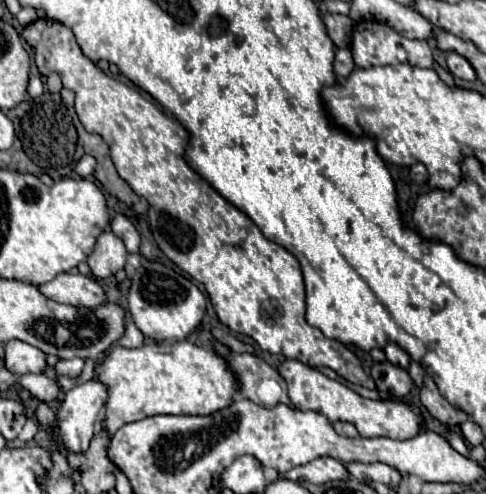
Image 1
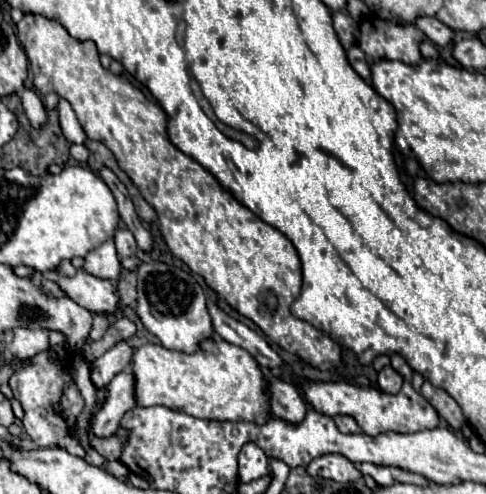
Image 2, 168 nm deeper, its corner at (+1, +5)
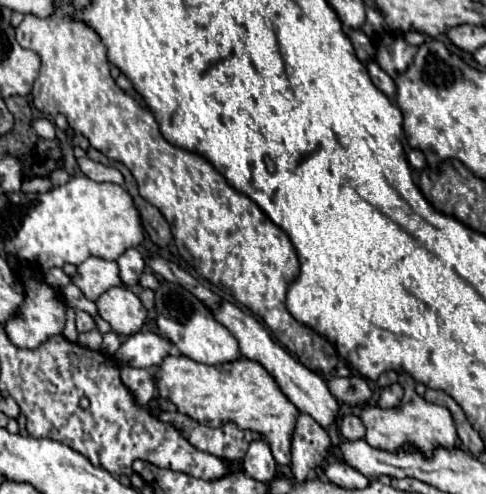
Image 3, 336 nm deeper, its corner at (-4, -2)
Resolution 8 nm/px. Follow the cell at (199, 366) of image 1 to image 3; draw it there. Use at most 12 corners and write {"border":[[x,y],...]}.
{"border":[[259,362],[157,366],[159,398],[211,428],[259,432],[291,462],[299,410]]}

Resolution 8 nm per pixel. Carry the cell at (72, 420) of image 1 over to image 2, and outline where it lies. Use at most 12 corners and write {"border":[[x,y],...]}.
{"border":[[132,339],[116,343],[92,361],[92,383],[106,387],[132,369]]}

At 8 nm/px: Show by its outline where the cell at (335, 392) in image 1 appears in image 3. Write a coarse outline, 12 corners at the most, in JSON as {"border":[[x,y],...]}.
{"border":[[415,380],[395,408],[363,406],[367,444],[397,450],[413,442],[425,456],[455,446],[447,408],[415,392]]}

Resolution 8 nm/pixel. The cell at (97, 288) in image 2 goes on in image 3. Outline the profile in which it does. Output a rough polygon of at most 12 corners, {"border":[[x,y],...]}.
{"border":[[125,286],[95,300],[119,336],[141,330],[147,310]]}

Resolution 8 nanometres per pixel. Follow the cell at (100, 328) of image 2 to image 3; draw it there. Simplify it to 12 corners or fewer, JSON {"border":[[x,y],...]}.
{"border":[[95,328],[79,334],[77,344],[99,350],[103,334]]}

